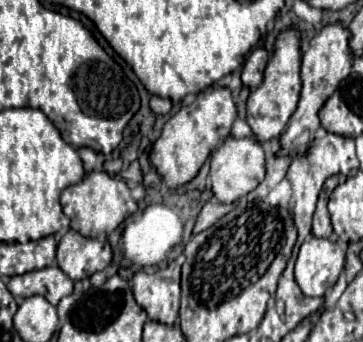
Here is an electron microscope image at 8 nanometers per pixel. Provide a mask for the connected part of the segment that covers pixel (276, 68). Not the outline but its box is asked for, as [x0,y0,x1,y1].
[246,26,302,142]

